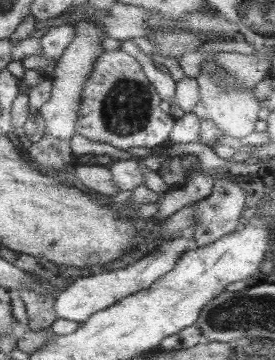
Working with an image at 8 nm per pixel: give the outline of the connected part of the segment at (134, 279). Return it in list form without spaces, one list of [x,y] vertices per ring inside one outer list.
[[[177,237],[174,240],[165,240],[159,243],[150,255],[139,259],[133,265],[125,267],[125,269],[117,269],[116,271],[91,273],[89,277],[81,277],[69,285],[65,291],[59,291],[56,295],[53,309],[56,319],[69,319],[69,321],[77,321],[82,324],[89,319],[90,315],[107,309],[115,305],[120,299],[138,293],[141,289],[151,288],[151,285],[158,281],[159,278],[167,274],[171,269],[175,268],[175,263],[185,251],[197,247],[193,237]]]

